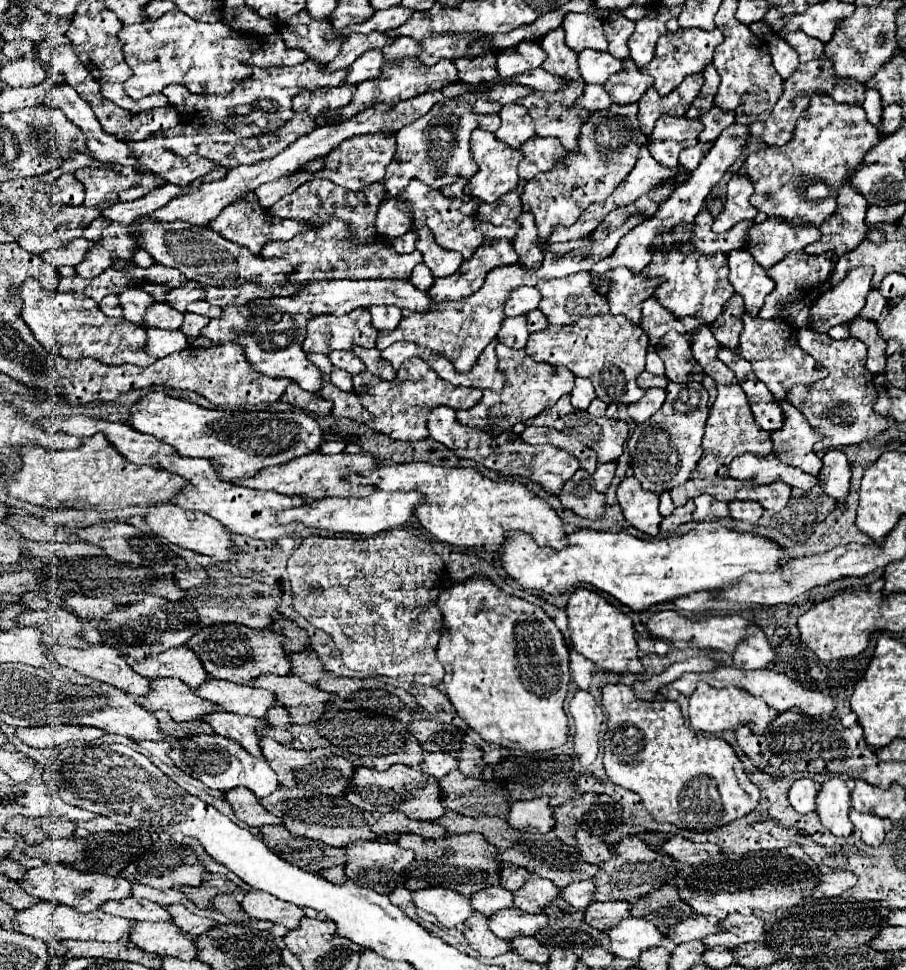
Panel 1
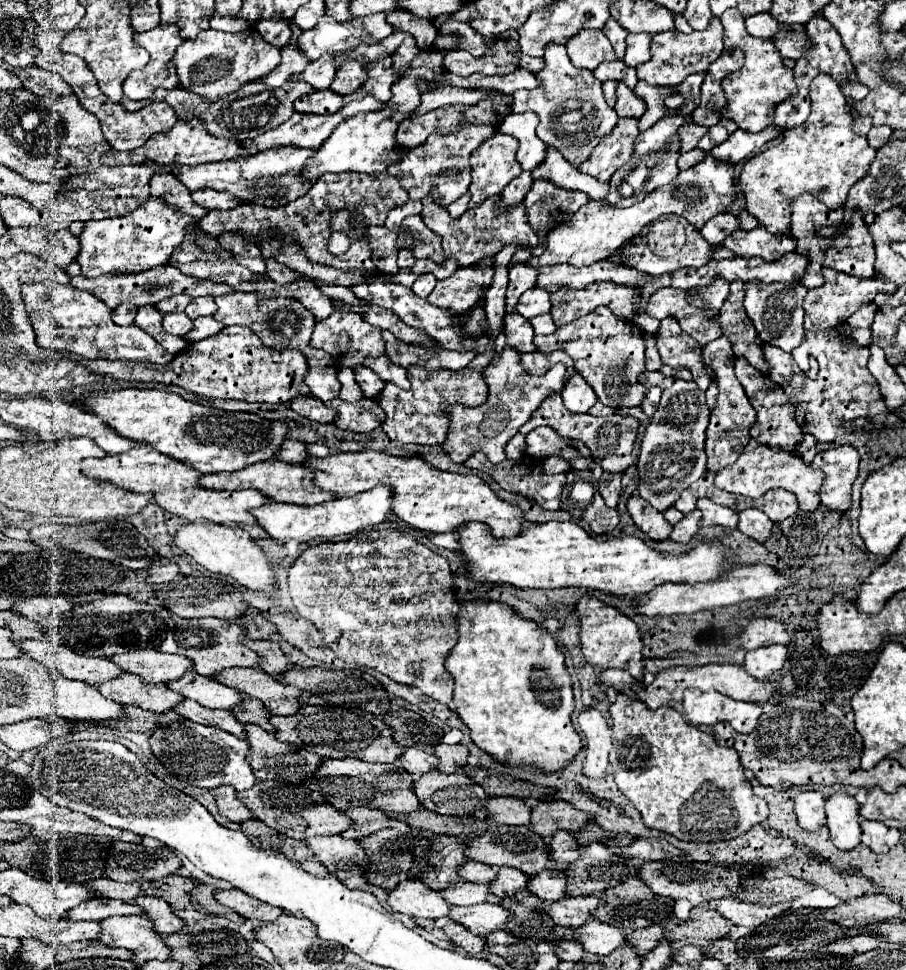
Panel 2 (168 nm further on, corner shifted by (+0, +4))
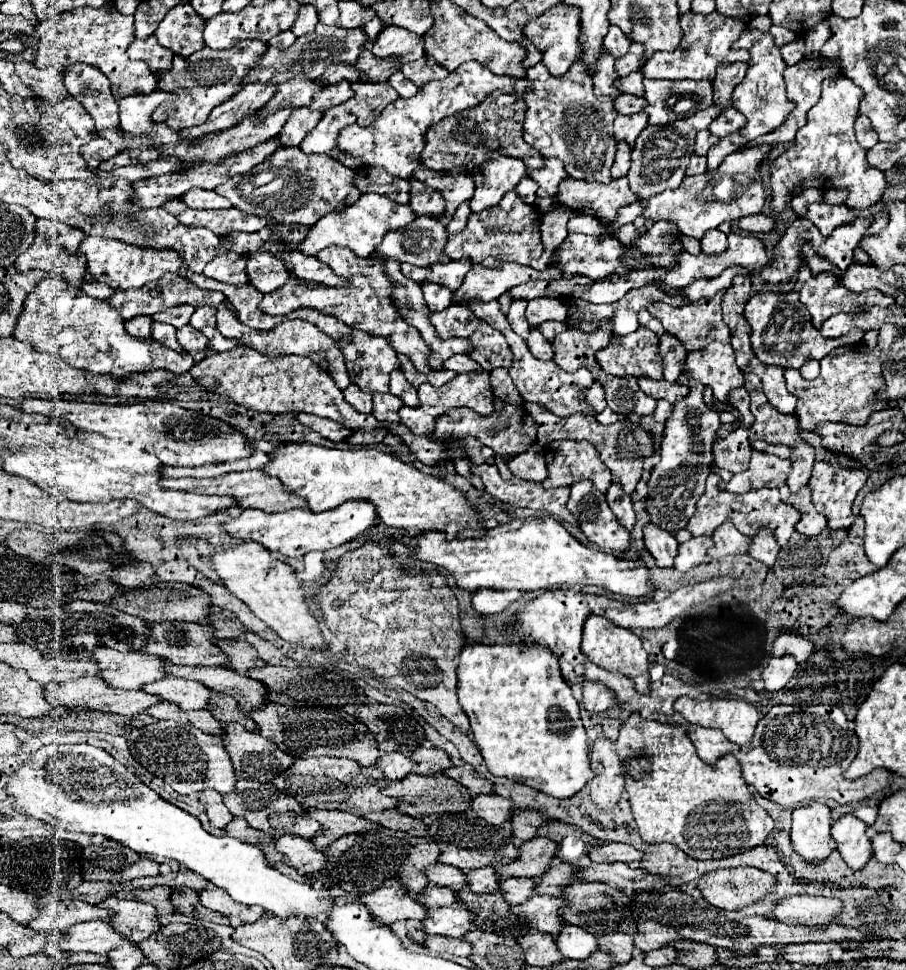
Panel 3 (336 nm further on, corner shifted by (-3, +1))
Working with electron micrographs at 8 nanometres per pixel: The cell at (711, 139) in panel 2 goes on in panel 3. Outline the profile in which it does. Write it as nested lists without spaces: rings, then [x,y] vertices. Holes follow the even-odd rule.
[[[739,133],[729,135],[729,137],[723,137],[723,139],[709,151],[709,155],[707,155],[707,169],[709,169],[709,171],[717,169],[727,155],[745,149],[745,145],[747,145],[747,139],[745,139],[743,135],[739,135]]]

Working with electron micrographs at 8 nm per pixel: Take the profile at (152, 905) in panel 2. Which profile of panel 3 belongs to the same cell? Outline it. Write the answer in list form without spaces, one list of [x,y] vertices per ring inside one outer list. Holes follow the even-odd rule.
[[[107,897],[99,903],[99,907],[109,907],[109,911],[113,911],[113,919],[109,919],[109,923],[113,923],[125,939],[133,939],[133,943],[151,937],[161,927],[157,921],[157,911],[149,903]]]

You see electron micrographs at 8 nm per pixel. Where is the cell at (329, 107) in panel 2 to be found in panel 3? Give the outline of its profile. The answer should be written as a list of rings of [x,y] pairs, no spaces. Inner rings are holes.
[[[299,107],[295,109],[285,127],[281,129],[279,133],[279,139],[281,139],[281,145],[285,147],[299,147],[299,143],[305,139],[305,135],[319,123],[323,115],[319,111],[309,111],[309,107]]]

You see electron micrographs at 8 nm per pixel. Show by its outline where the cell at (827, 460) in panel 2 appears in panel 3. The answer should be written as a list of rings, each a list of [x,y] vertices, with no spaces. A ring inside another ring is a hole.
[[[821,461],[815,463],[813,475],[809,481],[809,487],[813,493],[811,501],[813,501],[815,509],[827,517],[829,529],[849,529],[853,525],[855,515],[851,513],[851,507],[853,507],[857,493],[865,485],[865,481],[867,481],[867,477],[859,469],[841,469],[837,465],[829,465],[829,463],[821,463]]]

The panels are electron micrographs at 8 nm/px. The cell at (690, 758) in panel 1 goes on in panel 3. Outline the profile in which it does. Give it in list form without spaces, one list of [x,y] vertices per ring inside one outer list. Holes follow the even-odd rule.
[[[631,715],[621,725],[615,749],[623,763],[621,773],[625,779],[625,791],[629,793],[633,817],[639,827],[639,835],[645,843],[673,843],[689,857],[705,861],[733,857],[747,849],[759,847],[773,831],[775,823],[755,803],[753,793],[741,775],[741,765],[737,763],[737,759],[733,755],[725,755],[715,765],[705,765],[681,727],[647,721],[641,719],[641,715]]]

